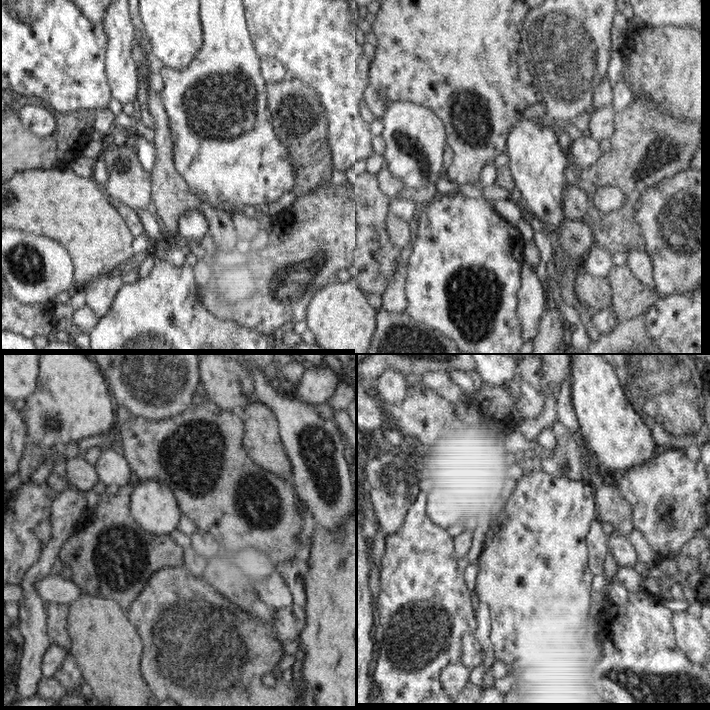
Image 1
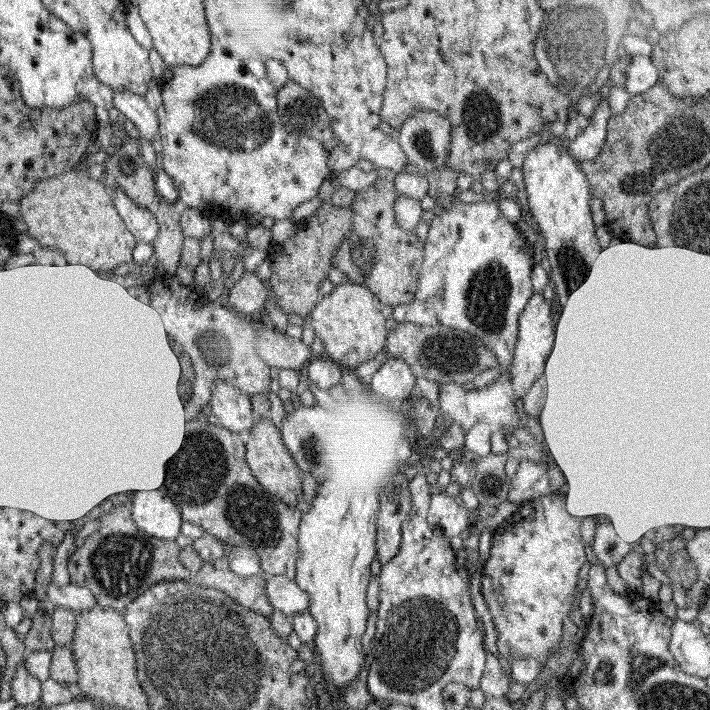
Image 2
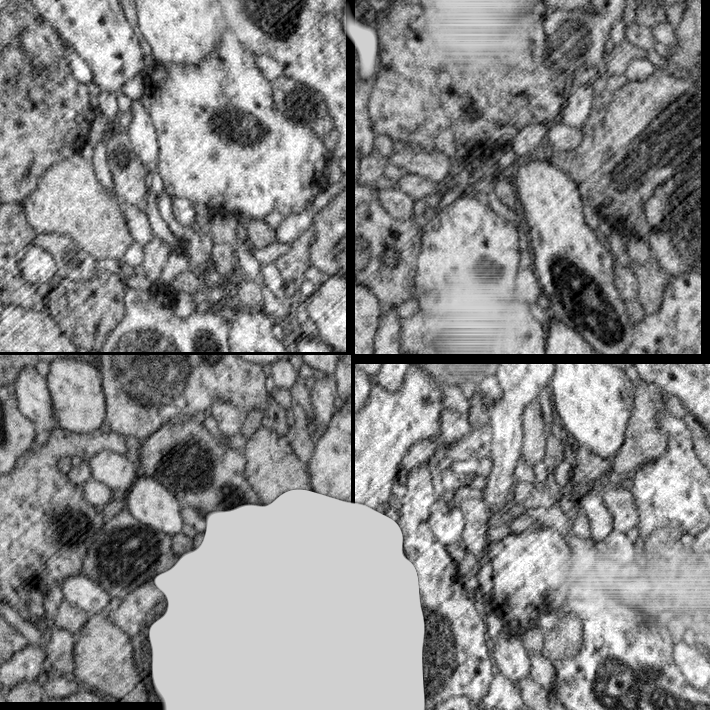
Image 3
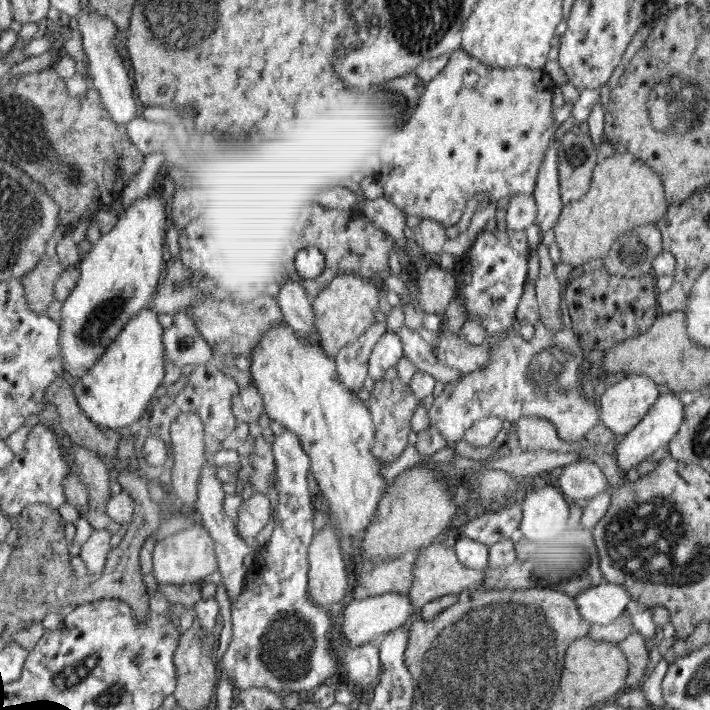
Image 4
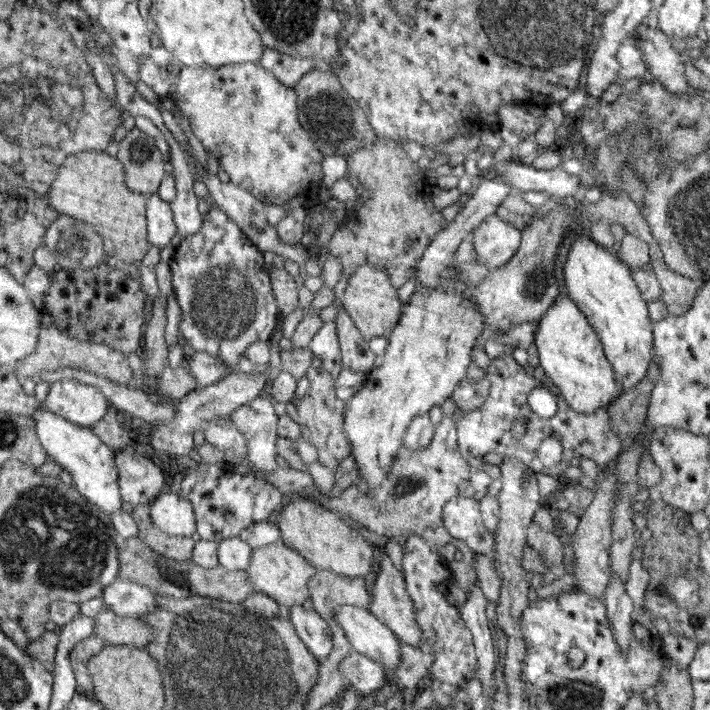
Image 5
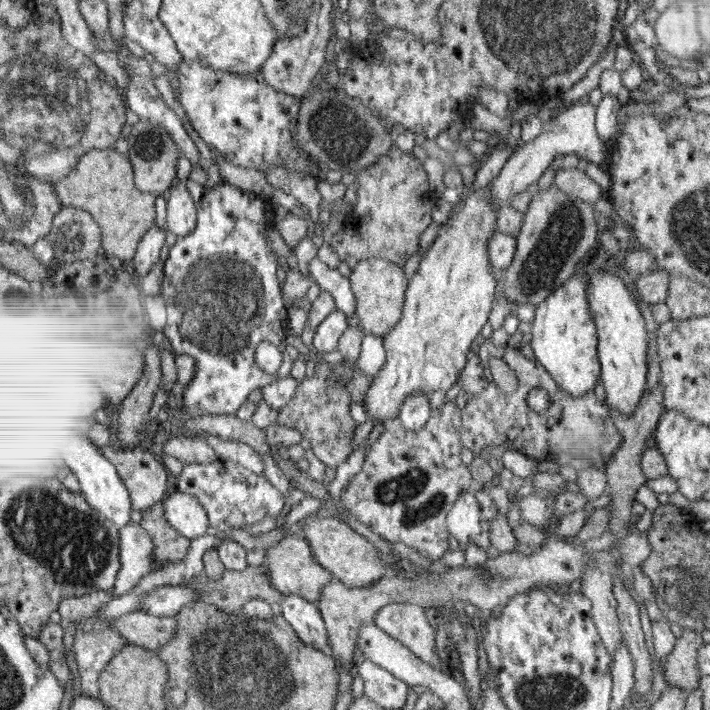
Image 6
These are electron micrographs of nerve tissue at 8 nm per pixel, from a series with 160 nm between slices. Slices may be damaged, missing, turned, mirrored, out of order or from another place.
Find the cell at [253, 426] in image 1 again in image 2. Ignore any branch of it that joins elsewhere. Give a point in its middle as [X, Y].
[274, 466]

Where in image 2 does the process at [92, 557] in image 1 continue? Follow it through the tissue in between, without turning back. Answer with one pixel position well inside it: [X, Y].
[119, 562]

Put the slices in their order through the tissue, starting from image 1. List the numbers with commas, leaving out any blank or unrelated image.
1, 2, 3, 4, 5, 6

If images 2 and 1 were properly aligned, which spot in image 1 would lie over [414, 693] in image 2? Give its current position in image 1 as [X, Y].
[417, 685]

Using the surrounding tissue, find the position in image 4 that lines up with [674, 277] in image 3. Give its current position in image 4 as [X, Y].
[25, 279]

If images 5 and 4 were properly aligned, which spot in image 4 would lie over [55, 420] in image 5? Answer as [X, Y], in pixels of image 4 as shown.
[654, 420]

